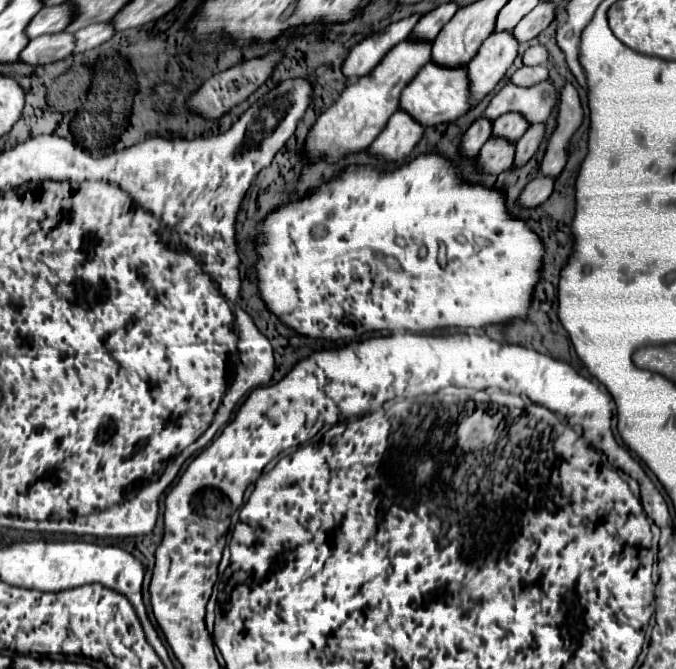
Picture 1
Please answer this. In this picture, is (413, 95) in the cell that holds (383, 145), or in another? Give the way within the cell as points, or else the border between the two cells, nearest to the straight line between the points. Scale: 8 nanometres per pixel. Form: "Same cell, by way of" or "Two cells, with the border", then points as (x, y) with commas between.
Two cells, with the border (399, 107), (402, 107), (406, 112), (409, 112), (412, 118), (417, 119), (417, 121), (420, 122), (420, 124), (423, 124), (424, 126)

